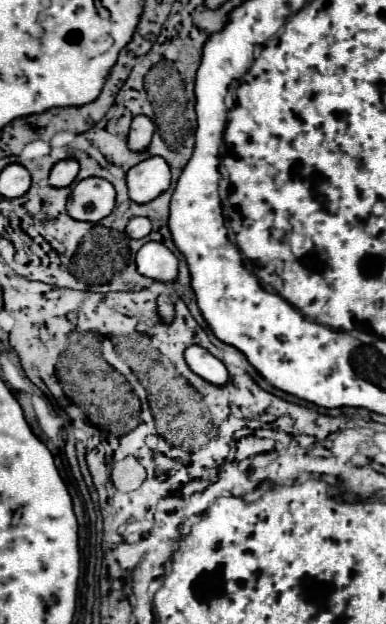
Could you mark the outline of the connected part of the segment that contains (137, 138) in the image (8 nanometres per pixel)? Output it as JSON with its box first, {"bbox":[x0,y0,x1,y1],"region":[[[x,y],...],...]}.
{"bbox":[128,115,154,151],"region":[[[138,115],[138,117],[132,121],[130,135],[128,135],[128,145],[130,145],[130,149],[134,149],[134,151],[144,151],[146,145],[150,143],[150,139],[152,139],[152,133],[154,133],[154,123],[152,123],[152,119],[146,117],[146,115]]]}

